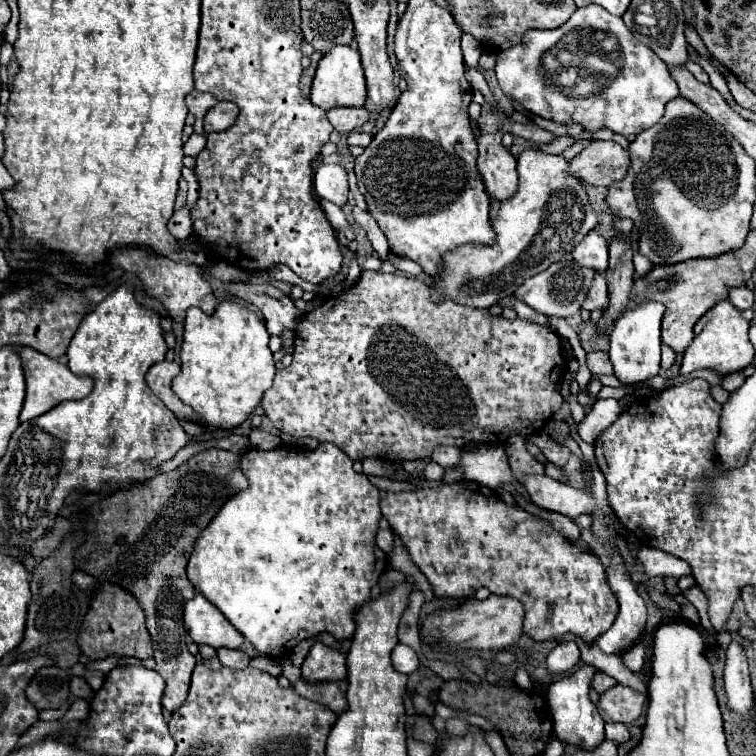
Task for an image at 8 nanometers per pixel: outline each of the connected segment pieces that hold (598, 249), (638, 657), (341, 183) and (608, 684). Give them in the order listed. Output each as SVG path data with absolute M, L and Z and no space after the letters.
M591 230L583 238L583 242L579 242L575 246L575 250L571 254L573 254L573 260L585 268L591 268L595 272L607 270L607 242L595 230Z
M635 644L633 648L629 648L623 654L623 660L625 660L627 668L631 668L633 672L639 672L643 666L643 660L645 660L645 644Z
M321 164L315 172L315 190L321 198L343 206L347 202L347 172L339 164Z
M597 672L595 674L595 678L593 678L593 688L595 688L595 692L597 694L603 694L605 690L609 690L609 688L613 688L617 682L611 678L611 676L607 676L605 672Z

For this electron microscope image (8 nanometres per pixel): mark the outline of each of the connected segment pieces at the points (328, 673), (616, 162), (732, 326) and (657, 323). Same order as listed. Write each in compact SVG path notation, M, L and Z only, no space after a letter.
M317 642L309 650L309 654L301 666L301 672L303 672L303 678L309 682L343 680L343 678L347 678L345 654L341 654L335 648L325 646L323 642Z
M591 142L569 162L569 172L593 186L611 186L627 176L629 152L617 142Z
M731 302L715 304L703 320L705 322L701 328L697 328L693 342L683 352L683 362L681 362L681 370L679 370L681 378L695 370L705 370L705 368L715 370L725 376L725 374L741 372L745 366L751 364L751 360L755 356L755 348L751 346L751 342L747 338L749 322L741 316L741 312L737 308L733 308Z
M645 300L643 304L629 306L611 326L609 332L609 358L615 368L615 376L623 384L643 382L659 372L661 360L661 318L665 304L657 300Z

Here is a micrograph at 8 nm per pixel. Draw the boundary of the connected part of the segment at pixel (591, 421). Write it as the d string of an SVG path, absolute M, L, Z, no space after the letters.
M607 398L607 400L597 400L595 406L591 408L591 412L583 418L583 422L577 426L577 436L587 442L593 444L595 438L607 428L611 426L617 416L621 414L621 406L615 398Z

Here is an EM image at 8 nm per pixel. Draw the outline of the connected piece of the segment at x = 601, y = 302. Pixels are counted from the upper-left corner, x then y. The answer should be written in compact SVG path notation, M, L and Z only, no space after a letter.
M595 274L593 284L587 292L587 298L583 302L583 308L593 312L593 310L601 310L605 312L609 306L609 290L607 290L607 280L603 274Z

